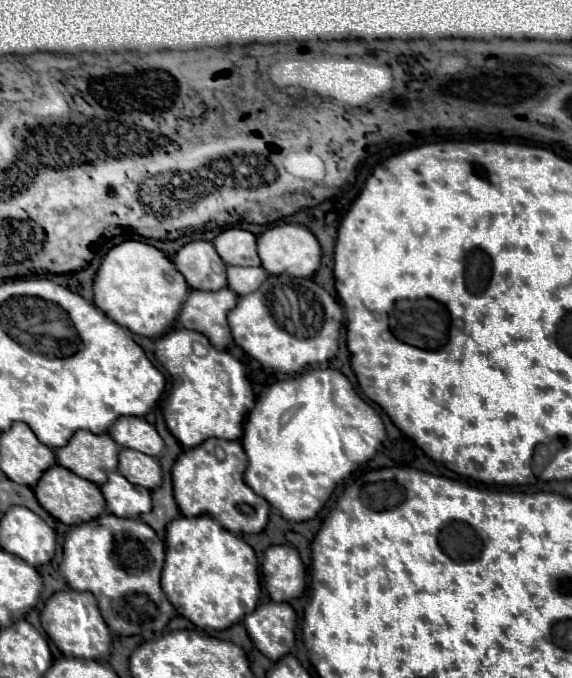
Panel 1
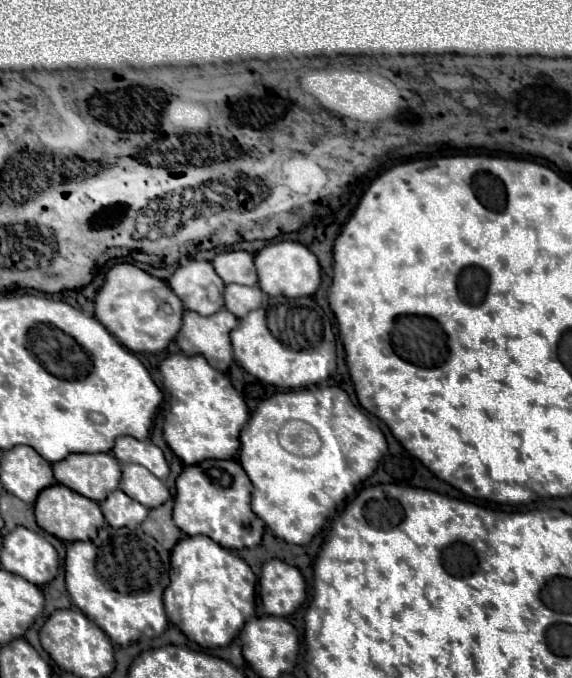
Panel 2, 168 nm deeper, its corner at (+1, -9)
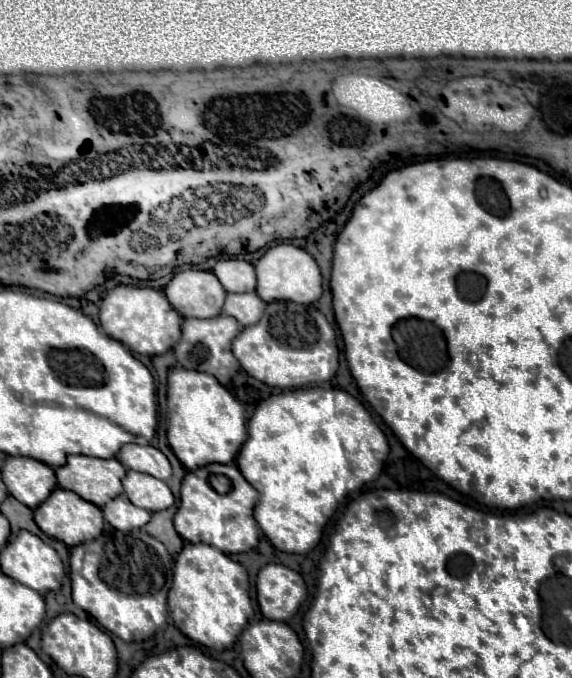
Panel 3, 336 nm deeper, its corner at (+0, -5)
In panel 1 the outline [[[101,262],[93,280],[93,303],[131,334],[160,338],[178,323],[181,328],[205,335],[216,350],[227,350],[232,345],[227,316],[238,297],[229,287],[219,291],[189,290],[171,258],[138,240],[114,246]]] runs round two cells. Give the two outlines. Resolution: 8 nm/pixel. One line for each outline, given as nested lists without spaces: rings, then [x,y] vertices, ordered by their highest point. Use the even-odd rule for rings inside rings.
[[[128,240],[110,249],[101,262],[93,280],[93,303],[114,323],[148,338],[160,338],[175,327],[189,287],[171,258],[148,243]]]
[[[229,287],[219,291],[189,290],[179,311],[178,325],[205,335],[216,350],[227,350],[232,345],[227,316],[238,303]]]

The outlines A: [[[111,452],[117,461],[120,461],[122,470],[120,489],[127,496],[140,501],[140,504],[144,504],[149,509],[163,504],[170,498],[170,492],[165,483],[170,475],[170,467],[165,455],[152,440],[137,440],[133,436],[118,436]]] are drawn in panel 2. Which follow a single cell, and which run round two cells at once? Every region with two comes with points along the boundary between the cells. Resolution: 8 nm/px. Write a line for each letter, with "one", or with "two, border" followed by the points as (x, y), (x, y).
A: two, border (120, 463), (138, 463), (164, 482)

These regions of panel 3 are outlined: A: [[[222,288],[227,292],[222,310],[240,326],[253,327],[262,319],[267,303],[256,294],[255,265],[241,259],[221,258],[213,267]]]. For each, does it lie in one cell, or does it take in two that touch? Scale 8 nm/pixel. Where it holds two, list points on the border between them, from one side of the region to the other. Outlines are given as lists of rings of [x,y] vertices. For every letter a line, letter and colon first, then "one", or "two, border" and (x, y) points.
A: two, border (255, 291), (241, 293), (227, 293)

